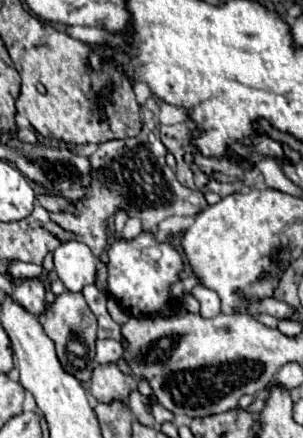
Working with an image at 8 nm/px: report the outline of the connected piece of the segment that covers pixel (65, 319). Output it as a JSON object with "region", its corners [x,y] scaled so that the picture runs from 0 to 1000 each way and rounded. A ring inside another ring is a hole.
{"region":[[[211,669],[185,678],[172,696],[158,696],[139,733],[145,760],[178,779],[185,811],[211,838],[218,852],[244,856],[264,874],[284,874],[304,865],[304,847],[317,838],[310,829],[310,783],[317,783],[317,747],[323,733],[310,715],[290,705],[277,678],[257,669]],[[224,674],[224,678],[218,678]]]}

